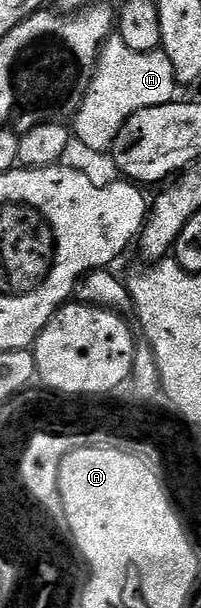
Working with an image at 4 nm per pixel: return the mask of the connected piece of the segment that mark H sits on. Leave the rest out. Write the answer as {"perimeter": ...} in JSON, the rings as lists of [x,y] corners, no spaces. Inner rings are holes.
{"perimeter":[[[113,36],[100,47],[96,70],[82,104],[76,109],[74,136],[89,148],[111,151],[122,124],[126,124],[130,116],[142,112],[142,108],[154,108],[173,101],[177,97],[176,90],[174,64],[170,64],[170,56],[166,56],[164,49],[134,52],[134,48],[126,48],[120,37]]]}

